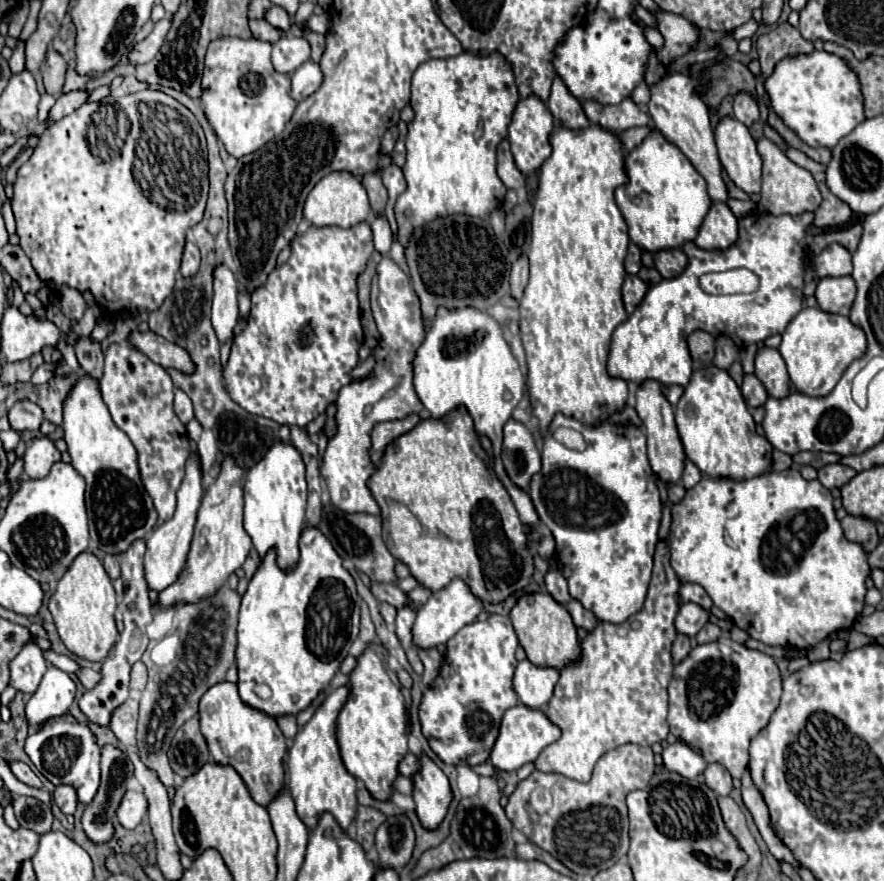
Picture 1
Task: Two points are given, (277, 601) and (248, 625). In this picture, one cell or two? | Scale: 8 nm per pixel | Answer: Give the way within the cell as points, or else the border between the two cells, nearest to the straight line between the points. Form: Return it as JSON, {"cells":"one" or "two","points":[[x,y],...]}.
{"cells":"one","points":[[260,611]]}

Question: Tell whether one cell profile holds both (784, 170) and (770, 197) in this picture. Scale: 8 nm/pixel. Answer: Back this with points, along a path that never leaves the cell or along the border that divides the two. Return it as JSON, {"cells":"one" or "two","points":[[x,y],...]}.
{"cells":"one","points":[[783,186]]}

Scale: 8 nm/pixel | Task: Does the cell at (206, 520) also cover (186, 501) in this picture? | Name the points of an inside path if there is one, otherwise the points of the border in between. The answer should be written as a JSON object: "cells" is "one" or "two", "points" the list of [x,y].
{"cells":"two","points":[[166,589],[179,578],[185,566],[194,535],[198,510],[205,496],[206,489]]}

